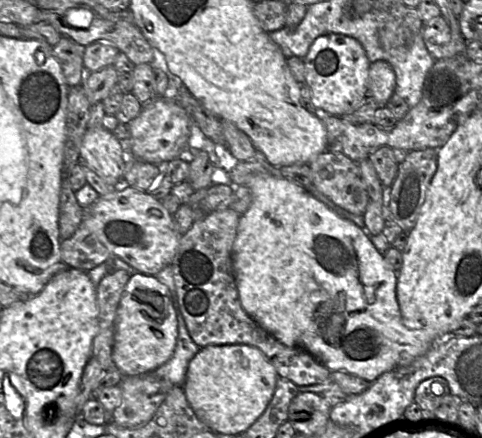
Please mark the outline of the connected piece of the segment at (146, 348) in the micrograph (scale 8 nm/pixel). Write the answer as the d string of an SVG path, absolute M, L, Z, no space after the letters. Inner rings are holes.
M135 272L123 291L117 309L112 359L123 376L152 372L173 355L178 321L169 288L154 275Z

